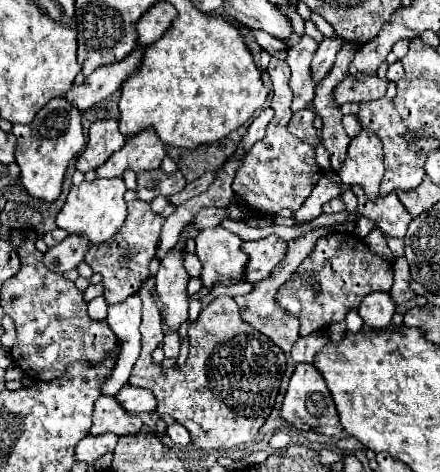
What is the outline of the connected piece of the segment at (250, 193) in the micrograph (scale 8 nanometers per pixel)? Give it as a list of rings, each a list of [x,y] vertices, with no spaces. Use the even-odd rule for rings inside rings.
[[[271,58],[267,72],[273,82],[271,108],[275,110],[275,116],[267,126],[265,138],[253,144],[253,148],[247,152],[243,166],[237,170],[237,176],[233,180],[233,190],[239,196],[239,200],[247,204],[253,212],[275,216],[283,208],[289,208],[289,210],[301,208],[301,204],[309,198],[311,190],[323,176],[323,170],[315,162],[315,148],[305,144],[303,140],[293,138],[291,132],[287,130],[287,124],[293,114],[291,112],[293,92],[289,88],[291,72],[289,72],[287,62]]]

